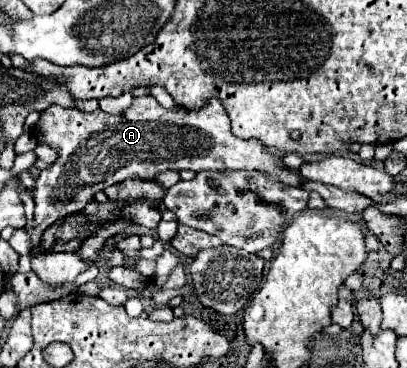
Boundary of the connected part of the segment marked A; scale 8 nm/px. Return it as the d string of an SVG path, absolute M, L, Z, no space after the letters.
M146 95L146 97L136 97L122 115L108 115L102 109L96 109L94 113L84 113L74 107L64 109L64 107L52 105L40 113L40 119L34 125L32 133L38 139L38 143L46 143L60 153L58 161L54 165L50 165L48 169L44 169L40 173L40 177L36 179L36 189L32 193L34 203L36 203L34 227L26 229L30 235L32 251L38 247L38 241L46 227L56 223L58 219L64 219L66 215L84 211L86 203L90 203L98 191L104 191L106 187L122 183L124 179L132 179L132 177L154 179L162 171L182 171L182 169L190 169L190 171L252 169L252 171L260 171L260 173L268 175L268 179L280 181L284 185L302 187L306 183L306 179L300 175L300 171L290 169L282 161L282 157L272 153L268 147L264 147L262 141L238 139L236 135L232 135L230 119L228 119L228 113L226 113L224 105L220 103L220 99L210 99L204 107L194 109L194 111L184 109L184 107L176 107L176 109L168 111L152 95Z

